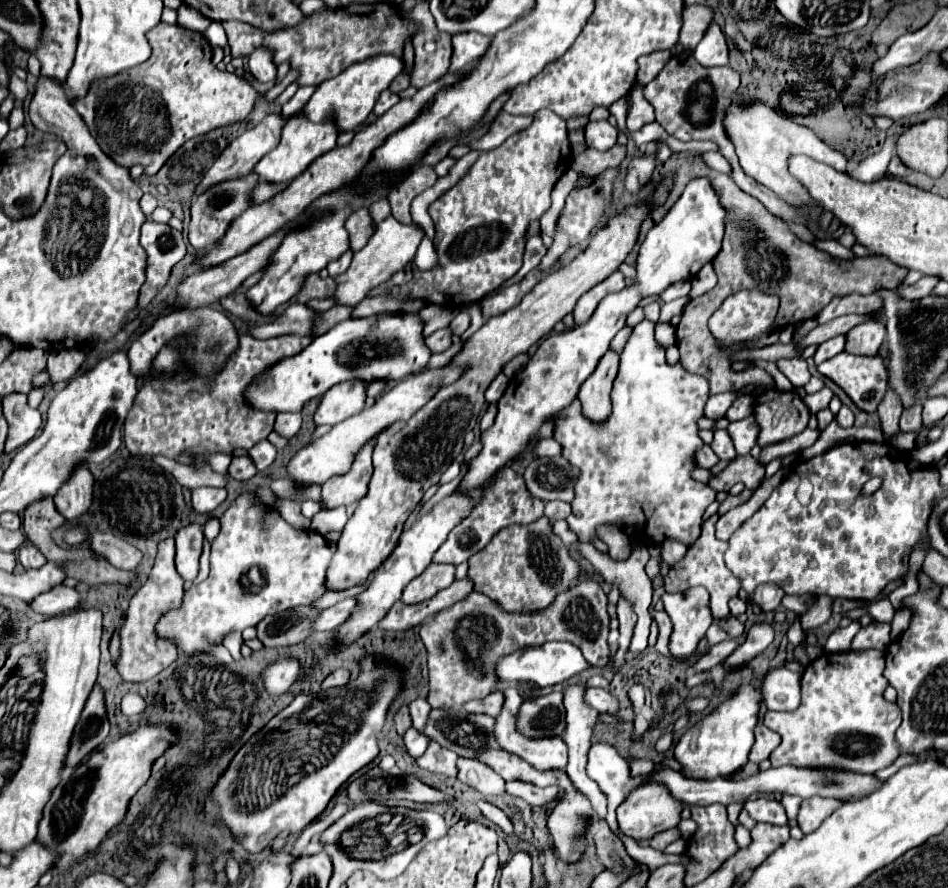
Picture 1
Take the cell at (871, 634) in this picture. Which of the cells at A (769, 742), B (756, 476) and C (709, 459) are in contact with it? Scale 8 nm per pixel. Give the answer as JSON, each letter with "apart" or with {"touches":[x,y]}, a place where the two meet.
{"A":"apart","B":"apart","C":"apart"}

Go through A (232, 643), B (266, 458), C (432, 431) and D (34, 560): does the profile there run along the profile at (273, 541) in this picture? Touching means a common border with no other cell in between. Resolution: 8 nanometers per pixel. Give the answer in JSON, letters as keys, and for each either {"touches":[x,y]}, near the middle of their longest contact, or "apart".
{"A":{"touches":[227,634]},"B":"apart","C":{"touches":[327,571]},"D":"apart"}

